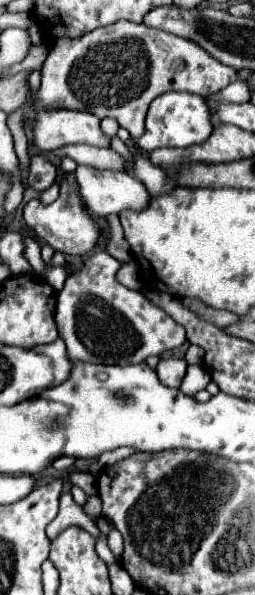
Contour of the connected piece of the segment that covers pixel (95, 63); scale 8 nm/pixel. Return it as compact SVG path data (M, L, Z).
M117 21L85 33L77 41L57 41L41 67L41 87L33 95L37 107L91 111L97 117L113 117L137 139L145 125L149 103L167 91L187 91L201 97L239 81L235 69L221 65L205 49L183 37L145 27L143 23Z

